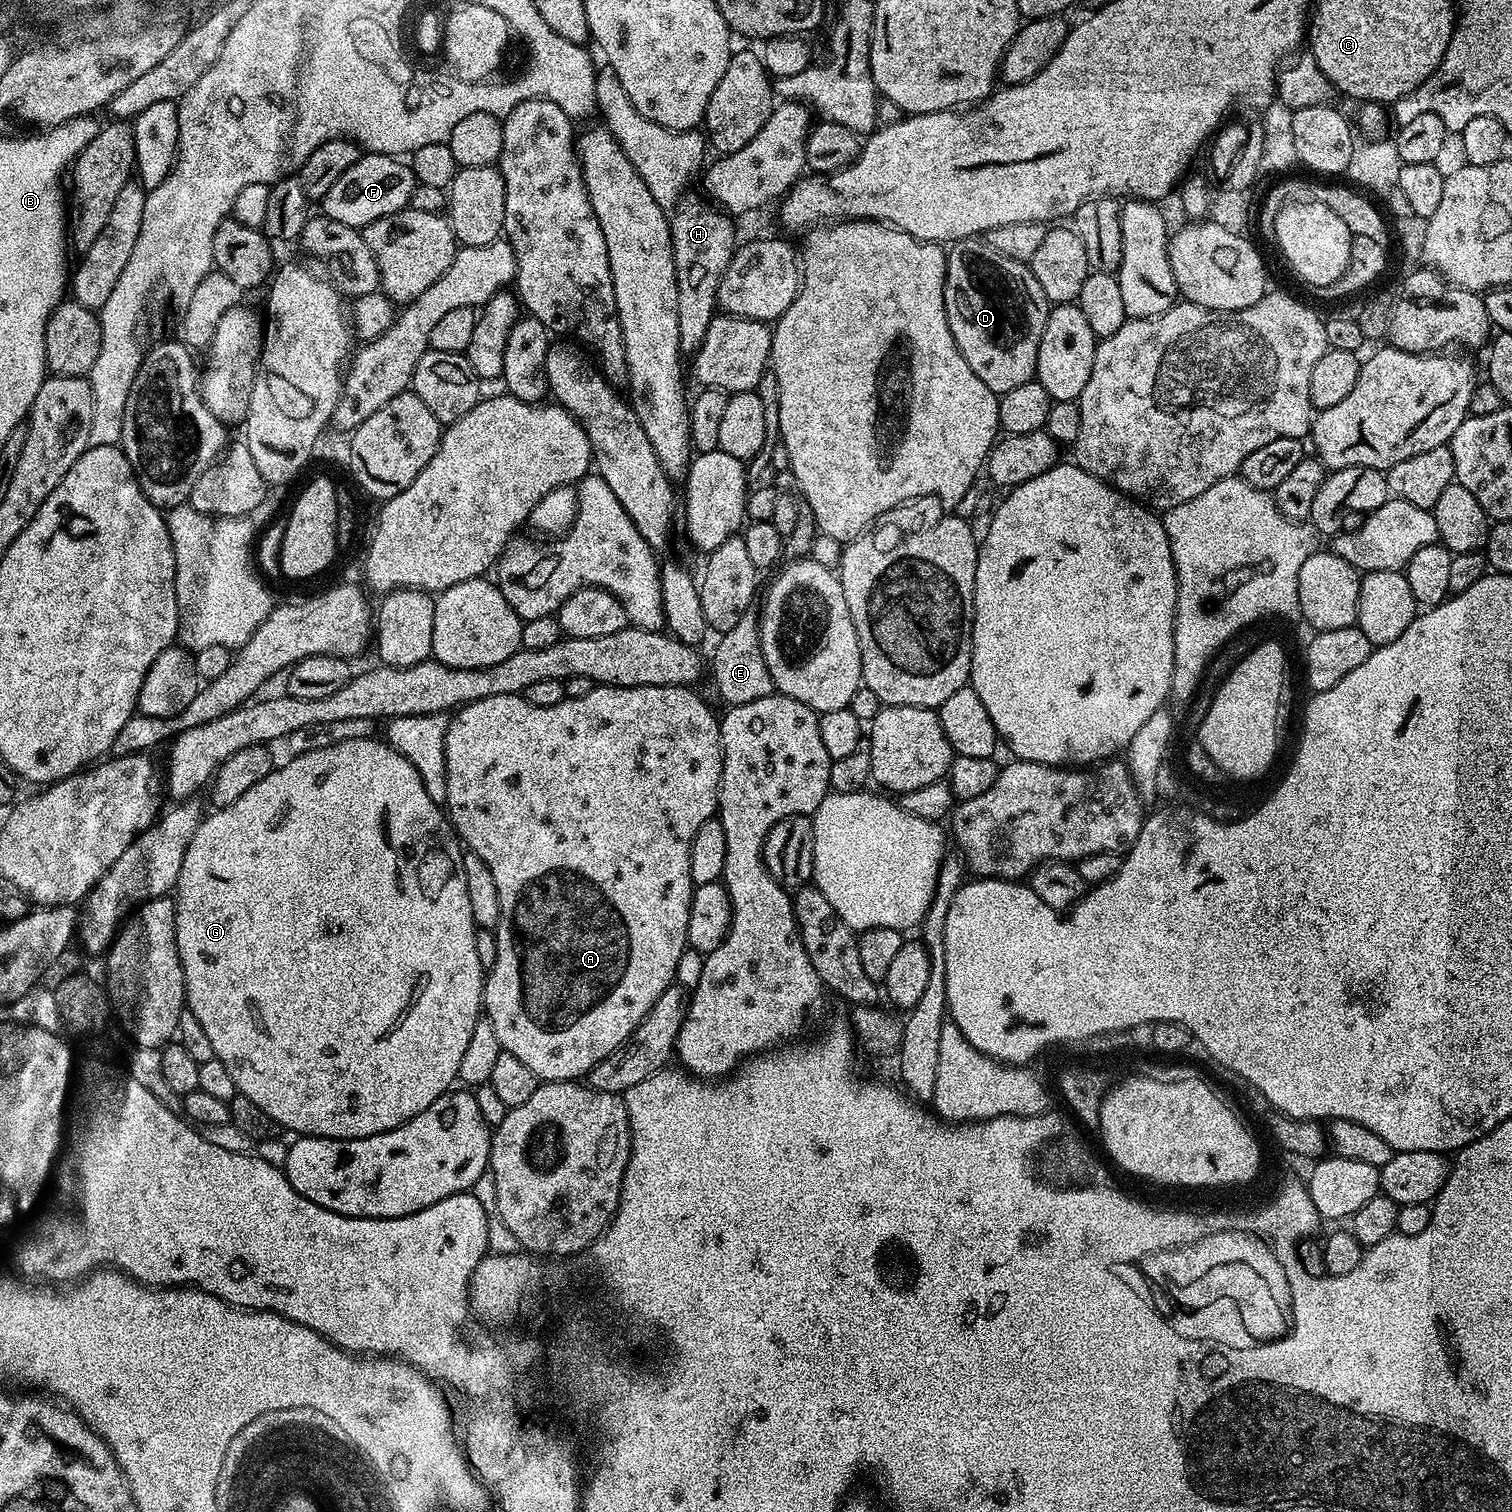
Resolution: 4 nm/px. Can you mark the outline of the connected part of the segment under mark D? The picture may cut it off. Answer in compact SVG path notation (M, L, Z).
M980 238L957 240L946 255L946 318L962 358L970 362L970 370L997 394L1033 379L1050 305L1031 267L998 254Z

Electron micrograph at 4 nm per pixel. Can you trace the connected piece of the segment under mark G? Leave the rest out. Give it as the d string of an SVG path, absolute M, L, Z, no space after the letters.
M358 738L350 742L338 742L334 746L326 746L322 750L310 750L301 756L292 756L284 765L273 767L262 782L254 782L242 798L230 802L230 806L216 808L209 811L200 821L198 830L194 830L194 838L190 838L190 846L184 848L182 870L178 874L178 882L174 889L176 902L176 941L178 942L178 958L182 962L184 975L184 999L187 1011L198 1018L206 1038L210 1038L210 1046L214 1046L216 1060L226 1066L230 1078L234 1078L234 1086L239 1095L250 1098L261 1110L266 1110L270 1118L281 1129L289 1128L292 1134L307 1134L310 1136L329 1136L335 1140L353 1140L366 1138L374 1134L382 1134L386 1130L394 1130L405 1124L410 1118L425 1112L439 1096L443 1096L457 1083L462 1057L466 1046L470 1042L474 1026L482 1018L482 1005L484 1003L484 982L486 969L478 962L478 953L475 950L474 914L470 910L470 897L466 891L466 870L464 869L465 849L462 841L452 827L445 809L426 794L426 786L418 774L418 770L407 758L394 750L391 744L380 738Z

